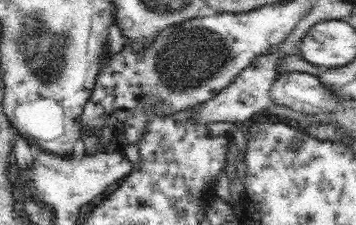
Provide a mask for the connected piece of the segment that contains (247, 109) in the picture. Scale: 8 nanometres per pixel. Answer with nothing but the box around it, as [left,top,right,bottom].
[192,51,281,125]

